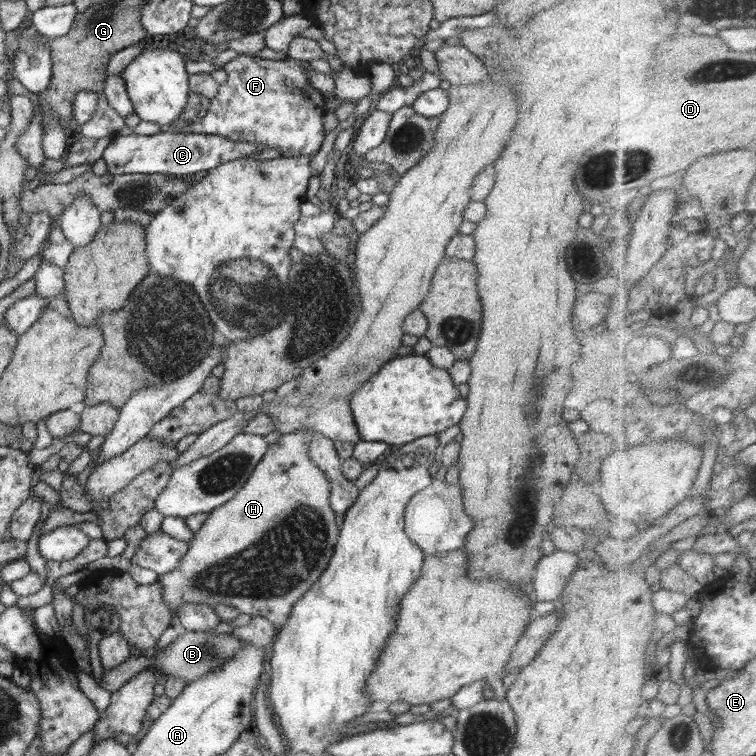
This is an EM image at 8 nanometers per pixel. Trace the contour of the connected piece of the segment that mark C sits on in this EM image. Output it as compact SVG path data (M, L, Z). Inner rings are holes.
M160 131L154 135L127 136L117 135L110 139L110 144L104 150L101 158L105 160L107 172L112 175L147 173L164 174L166 176L190 177L197 172L212 170L220 163L248 157L254 152L264 150L256 143L236 142L222 136L210 134L192 134L192 132L173 133Z

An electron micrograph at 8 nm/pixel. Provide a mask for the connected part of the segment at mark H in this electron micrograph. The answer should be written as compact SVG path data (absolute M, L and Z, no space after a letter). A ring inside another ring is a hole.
M316 430L298 431L282 435L276 444L268 448L241 490L210 513L209 519L194 533L180 564L172 572L158 576L156 585L160 598L170 607L174 618L172 625L178 627L178 609L188 602L211 607L216 604L233 606L244 614L264 615L274 626L284 625L292 606L312 588L328 566L339 537L336 515L329 504L330 479L307 454L309 434Z

